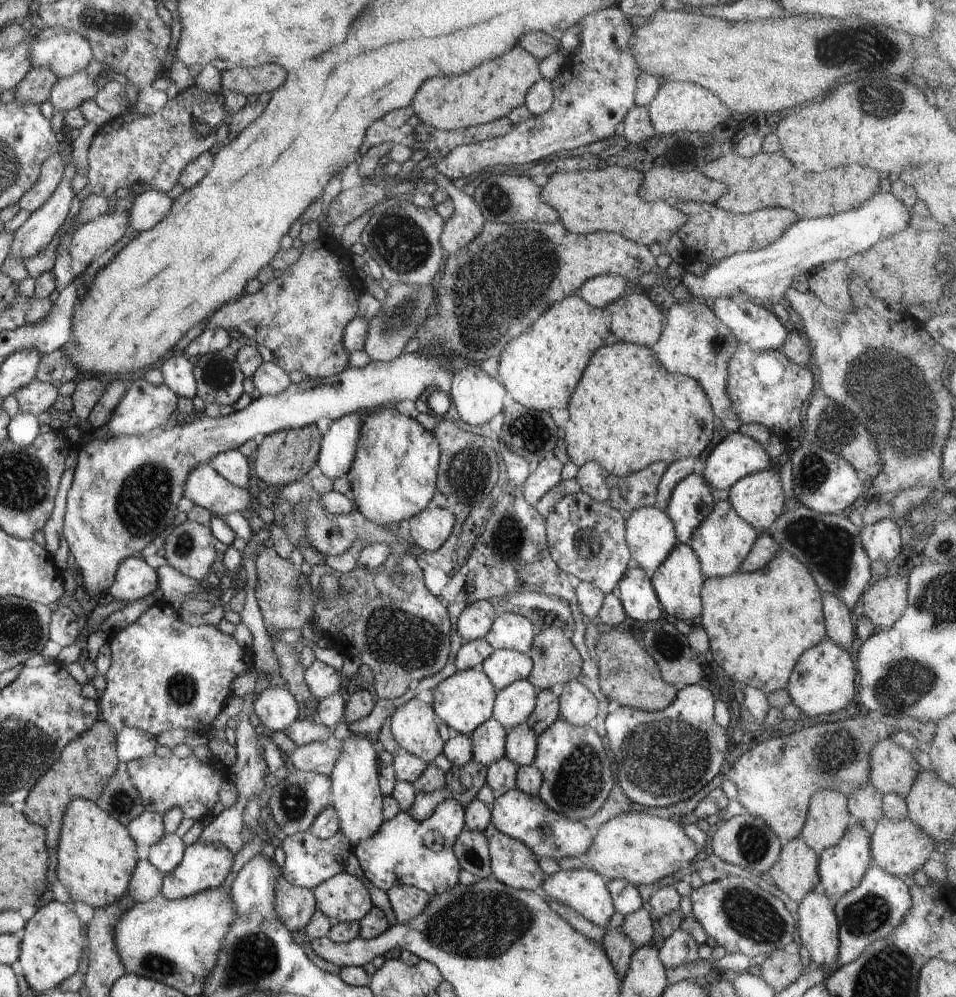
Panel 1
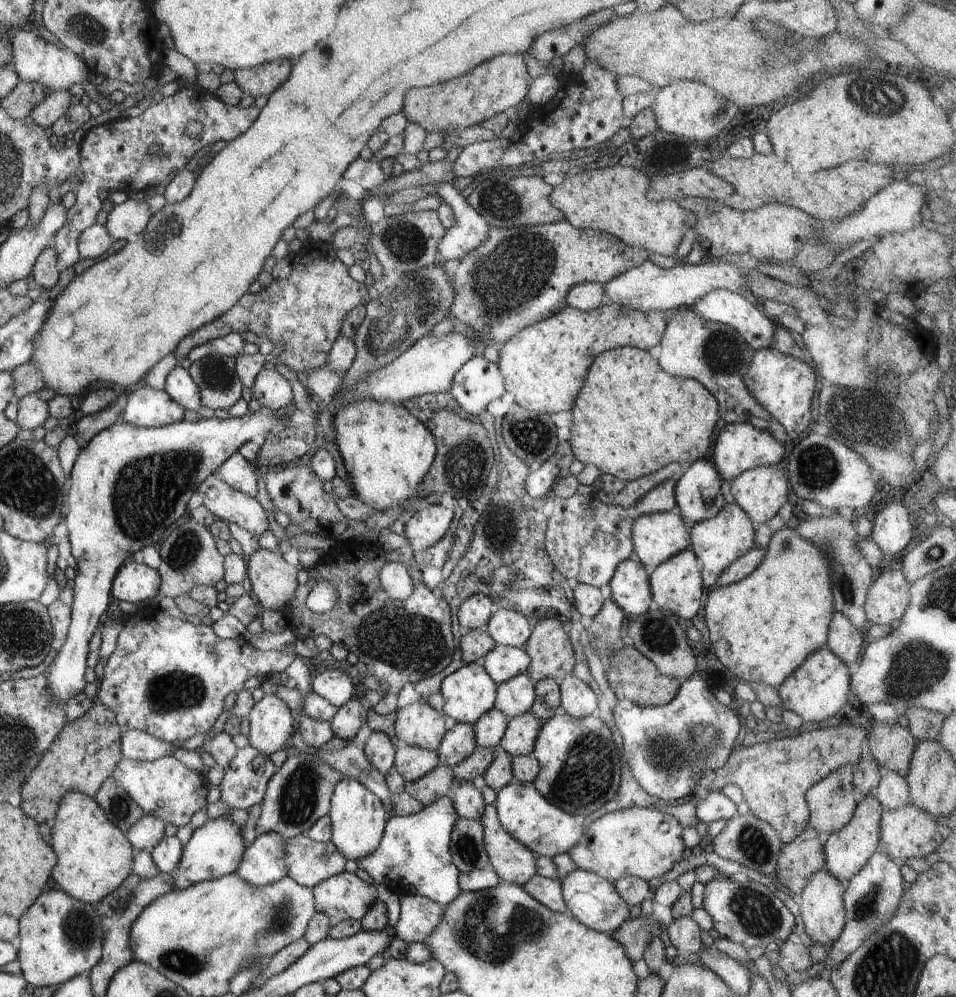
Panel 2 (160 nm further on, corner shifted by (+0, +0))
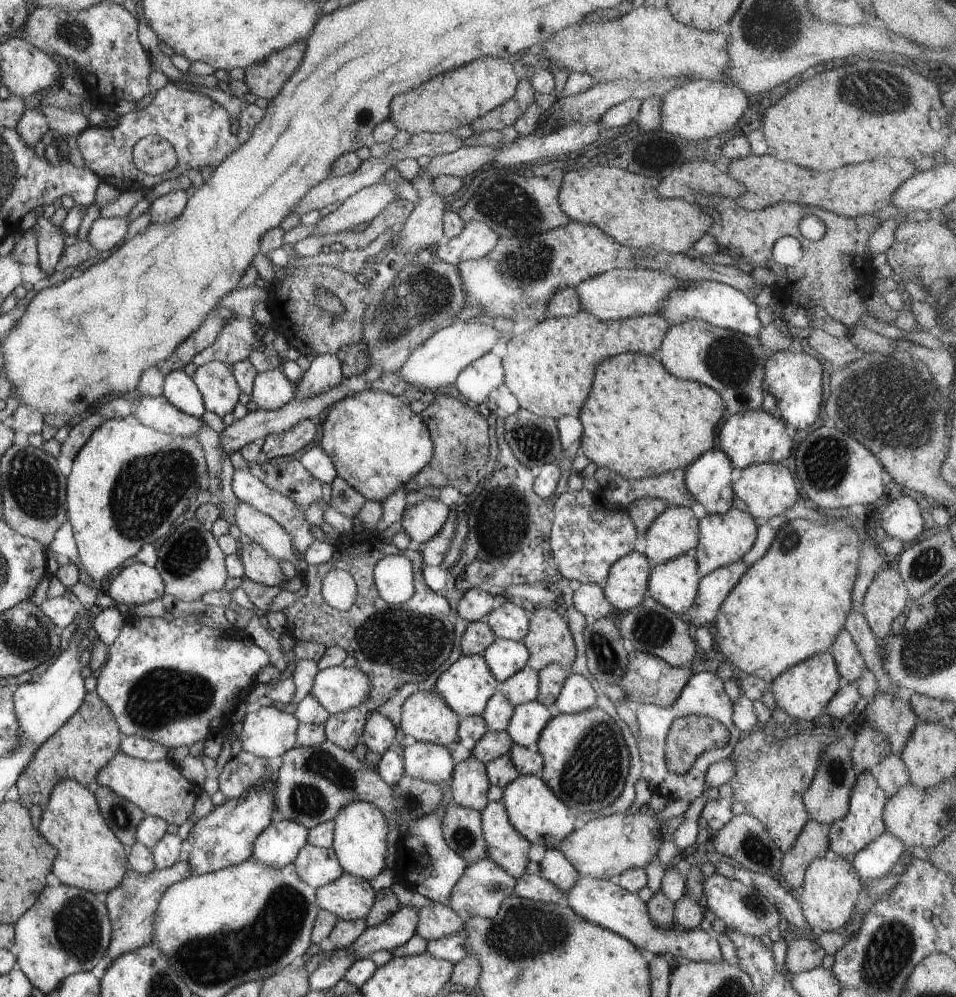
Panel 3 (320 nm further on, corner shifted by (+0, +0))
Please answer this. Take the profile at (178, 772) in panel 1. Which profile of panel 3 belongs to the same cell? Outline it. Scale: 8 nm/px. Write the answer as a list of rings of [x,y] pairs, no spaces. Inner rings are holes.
[[[122,753],[110,760],[97,776],[96,786],[112,789],[118,796],[138,805],[147,815],[163,818],[168,824],[180,826],[194,810],[202,788],[186,780],[170,757],[161,761],[143,761]]]

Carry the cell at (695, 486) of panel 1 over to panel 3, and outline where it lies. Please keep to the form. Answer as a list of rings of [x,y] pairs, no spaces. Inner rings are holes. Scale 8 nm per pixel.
[[[710,449],[699,456],[685,471],[687,490],[693,499],[707,508],[710,514],[719,515],[728,512],[734,502],[733,483],[730,479],[734,466],[728,455],[721,449]]]

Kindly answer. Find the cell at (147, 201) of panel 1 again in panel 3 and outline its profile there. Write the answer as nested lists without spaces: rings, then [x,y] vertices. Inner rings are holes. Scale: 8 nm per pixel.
[[[100,217],[90,226],[87,241],[92,245],[93,254],[116,248],[126,236],[130,221],[127,218]]]

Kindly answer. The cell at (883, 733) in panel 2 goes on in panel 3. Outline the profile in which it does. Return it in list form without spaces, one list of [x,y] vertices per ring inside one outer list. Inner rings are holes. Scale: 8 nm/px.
[[[878,690],[866,710],[870,725],[882,731],[890,741],[891,752],[900,755],[918,721],[910,701]]]

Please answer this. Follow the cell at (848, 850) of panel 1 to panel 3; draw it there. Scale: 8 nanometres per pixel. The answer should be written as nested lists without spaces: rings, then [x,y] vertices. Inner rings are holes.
[[[861,771],[853,784],[846,816],[835,820],[828,832],[830,854],[852,860],[853,856],[886,831],[883,810],[888,796],[875,779],[874,771]]]

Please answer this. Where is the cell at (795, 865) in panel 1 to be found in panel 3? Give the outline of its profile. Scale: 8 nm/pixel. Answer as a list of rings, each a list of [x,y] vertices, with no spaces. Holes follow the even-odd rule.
[[[810,819],[800,831],[790,850],[783,853],[779,874],[791,891],[799,891],[804,882],[806,869],[814,860],[830,854],[826,828],[817,820]]]

